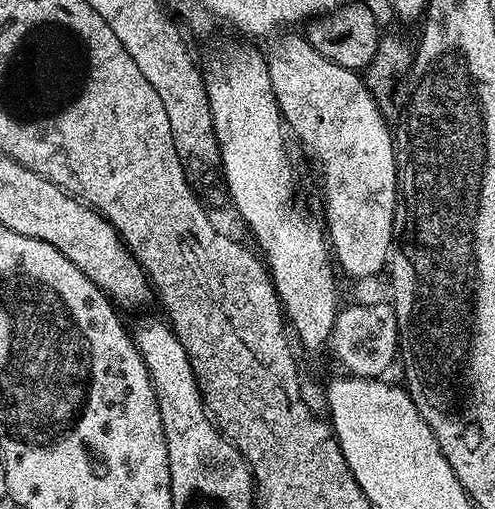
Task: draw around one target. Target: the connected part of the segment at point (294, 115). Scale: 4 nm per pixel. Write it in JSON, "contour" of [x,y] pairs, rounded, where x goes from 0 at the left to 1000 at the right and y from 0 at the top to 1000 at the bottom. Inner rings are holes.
{"contour":[[[616,69],[578,71],[572,79],[556,77],[547,90],[545,102],[537,110],[537,128],[541,130],[541,153],[549,153],[549,185],[558,185],[558,200],[570,218],[570,234],[576,250],[590,261],[598,273],[610,281],[610,291],[618,297],[622,312],[634,320],[634,330],[642,336],[642,346],[651,352],[651,393],[659,399],[659,432],[655,430],[655,448],[663,458],[663,475],[671,485],[673,505],[691,523],[693,530],[707,542],[756,542],[764,532],[778,528],[784,519],[788,489],[800,470],[796,454],[796,411],[804,397],[804,316],[800,312],[800,275],[792,265],[792,251],[780,246],[780,236],[772,230],[772,220],[764,214],[764,204],[756,198],[758,183],[743,171],[741,159],[731,157],[721,139],[713,134],[679,130],[679,122],[663,122],[646,98],[638,98],[624,83]]]}

